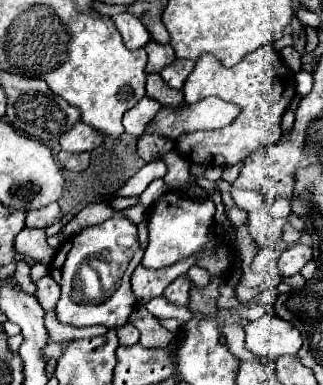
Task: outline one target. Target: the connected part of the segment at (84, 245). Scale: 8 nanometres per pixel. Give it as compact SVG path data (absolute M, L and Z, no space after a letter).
M121 212L101 224L87 226L67 240L65 246L57 250L49 266L51 278L61 288L57 320L77 328L95 324L103 324L107 328L123 326L137 306L137 298L131 292L131 274L139 266L143 252L145 250L137 238L137 226Z

